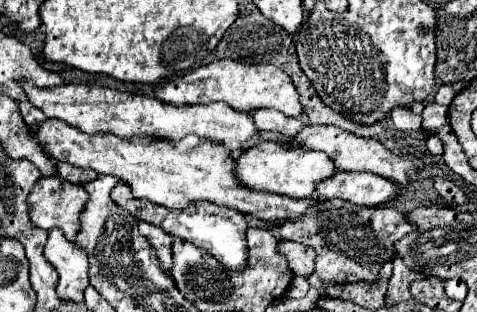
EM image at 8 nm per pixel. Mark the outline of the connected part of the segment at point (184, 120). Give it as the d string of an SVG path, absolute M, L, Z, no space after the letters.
M31 81L21 83L27 99L33 107L41 109L49 119L61 119L83 133L113 133L123 139L131 137L157 137L179 141L185 135L199 135L209 137L213 141L223 143L229 151L243 149L259 131L251 121L249 113L239 113L231 109L227 103L209 103L209 105L169 105L155 97L135 95L135 93L121 93L115 89L105 87L89 87L89 85L59 85L59 87L37 87Z

